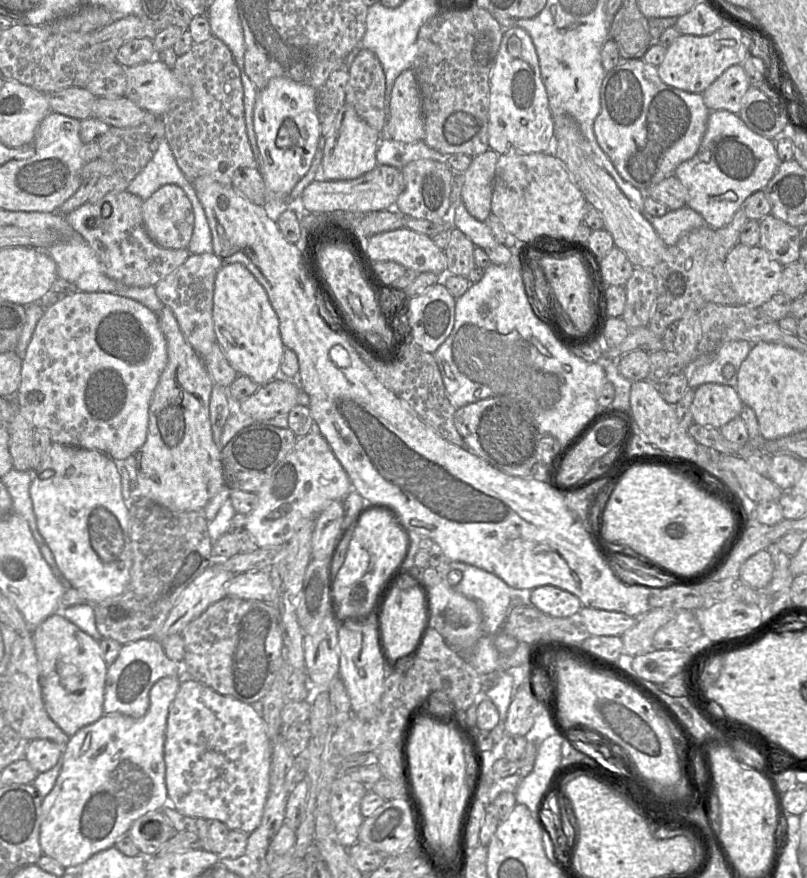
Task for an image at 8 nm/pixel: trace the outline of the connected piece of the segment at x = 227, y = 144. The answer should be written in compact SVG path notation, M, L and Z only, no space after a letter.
M212 35L178 56L172 70L192 90L191 99L173 101L162 116L165 138L187 179L194 182L200 176L209 176L219 183L232 185L238 168L257 168L246 130L240 71L229 48Z

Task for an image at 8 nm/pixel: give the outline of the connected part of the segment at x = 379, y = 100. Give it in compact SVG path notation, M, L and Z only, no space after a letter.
M361 50L349 68L349 79L346 86L346 103L351 105L358 116L369 126L385 135L385 74L382 65L370 50Z

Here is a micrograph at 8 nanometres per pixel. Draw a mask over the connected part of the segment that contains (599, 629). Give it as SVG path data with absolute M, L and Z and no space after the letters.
M582 607L579 611L590 636L622 636L637 618L617 611Z

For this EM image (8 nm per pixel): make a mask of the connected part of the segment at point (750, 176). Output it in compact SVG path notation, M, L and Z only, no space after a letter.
M726 110L711 111L706 132L696 154L682 162L674 171L688 193L686 206L699 213L706 226L720 229L733 218L742 203L754 192L764 190L777 171L781 161L777 155L775 141L751 131L737 114Z

